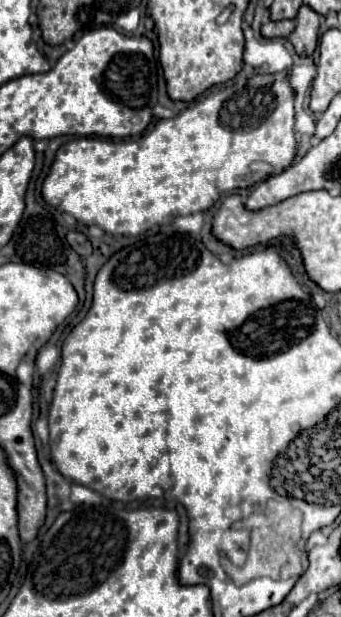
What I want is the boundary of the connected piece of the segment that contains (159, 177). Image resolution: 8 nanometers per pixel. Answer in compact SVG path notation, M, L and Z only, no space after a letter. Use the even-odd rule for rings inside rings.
M244 68L232 82L224 84L220 90L212 92L210 96L198 100L196 104L192 104L190 108L186 108L182 114L168 118L168 120L158 120L154 124L154 128L150 128L148 132L140 134L138 138L130 138L130 140L102 140L102 138L76 138L66 142L64 146L58 148L54 162L50 166L48 176L42 182L42 198L62 210L72 214L78 222L88 224L88 226L98 226L104 232L110 234L120 234L120 236L138 236L144 234L146 230L150 230L156 224L170 224L174 220L174 216L184 216L184 214L194 214L194 212L204 212L208 210L222 194L228 194L232 190L238 188L248 188L258 184L260 180L264 180L270 174L280 174L284 168L288 168L294 160L294 150L296 150L296 138L294 138L294 92L288 84L288 74L254 74L252 68Z

